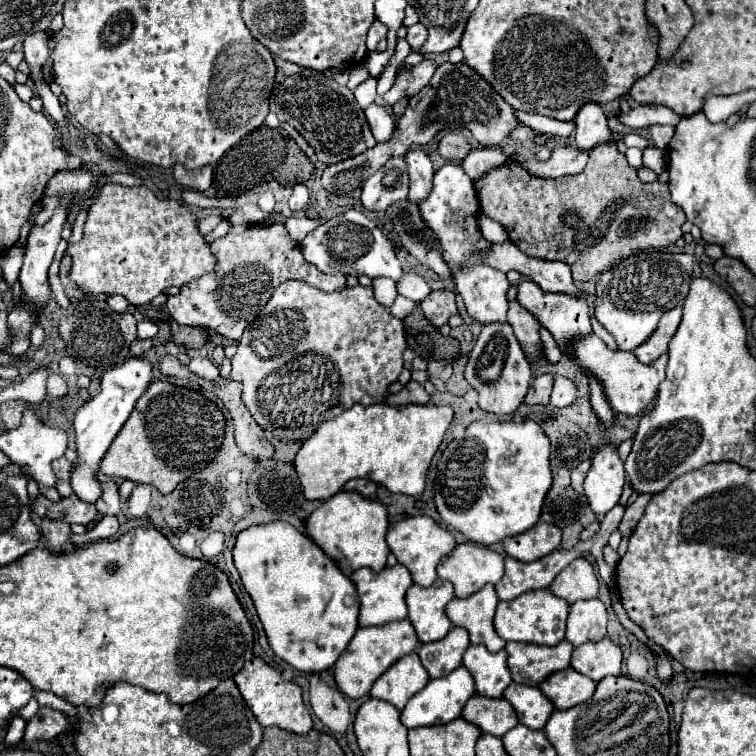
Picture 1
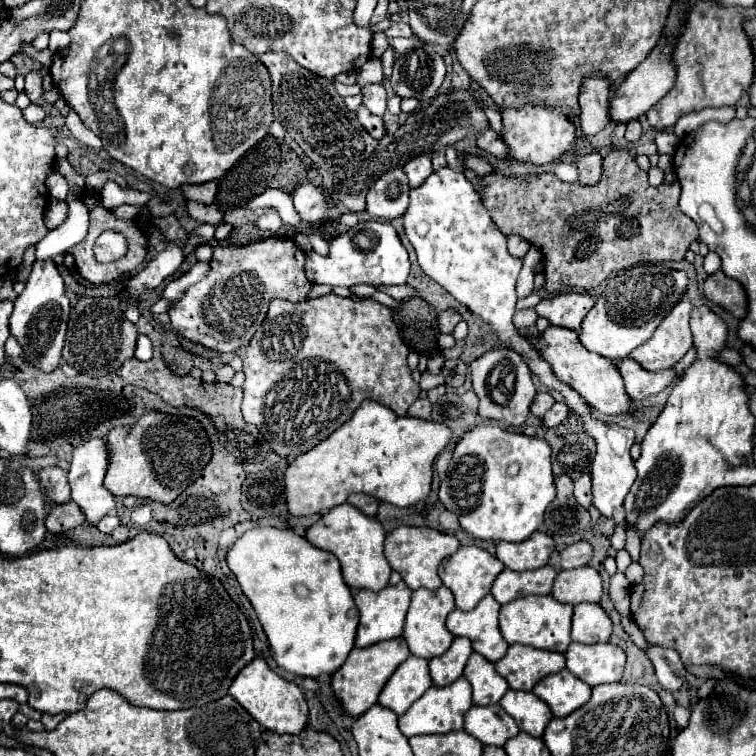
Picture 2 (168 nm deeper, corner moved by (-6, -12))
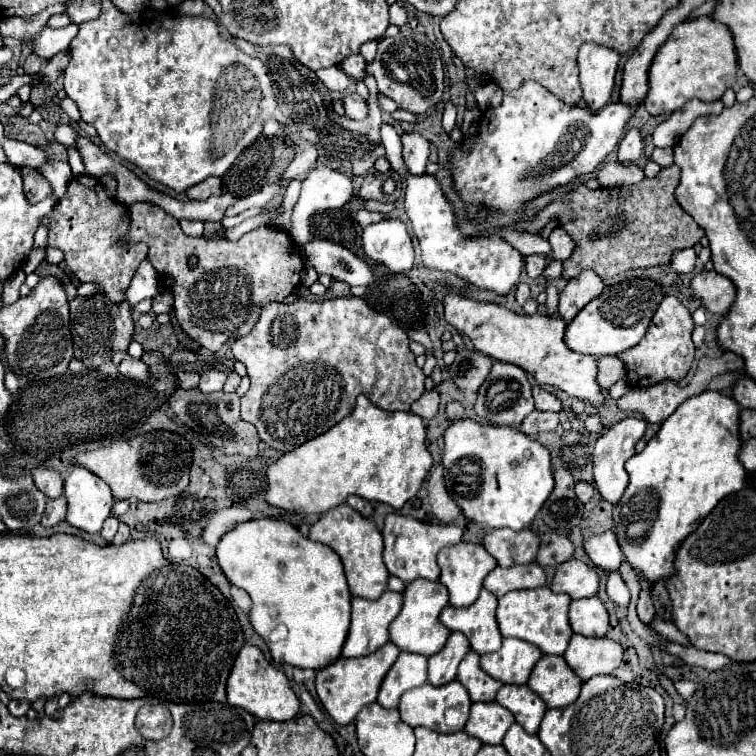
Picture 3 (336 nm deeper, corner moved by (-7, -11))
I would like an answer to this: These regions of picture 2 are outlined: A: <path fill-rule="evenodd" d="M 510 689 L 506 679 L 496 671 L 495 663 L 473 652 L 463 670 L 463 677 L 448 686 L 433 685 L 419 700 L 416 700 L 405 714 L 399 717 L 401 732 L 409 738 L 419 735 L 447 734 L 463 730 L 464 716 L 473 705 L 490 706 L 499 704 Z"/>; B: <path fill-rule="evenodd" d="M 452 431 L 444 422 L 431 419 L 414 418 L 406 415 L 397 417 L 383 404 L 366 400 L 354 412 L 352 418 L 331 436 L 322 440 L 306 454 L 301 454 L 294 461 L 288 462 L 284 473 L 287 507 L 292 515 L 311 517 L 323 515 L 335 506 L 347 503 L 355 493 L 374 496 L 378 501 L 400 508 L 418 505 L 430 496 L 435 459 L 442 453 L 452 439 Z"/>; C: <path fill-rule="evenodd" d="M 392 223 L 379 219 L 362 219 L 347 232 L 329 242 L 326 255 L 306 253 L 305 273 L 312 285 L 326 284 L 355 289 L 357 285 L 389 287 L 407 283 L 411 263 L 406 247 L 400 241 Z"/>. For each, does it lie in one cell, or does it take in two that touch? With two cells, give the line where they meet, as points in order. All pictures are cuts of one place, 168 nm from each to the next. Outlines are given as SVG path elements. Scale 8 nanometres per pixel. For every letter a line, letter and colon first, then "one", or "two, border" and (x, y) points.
A: two, border (463, 676), (470, 684), (473, 704)
B: one
C: one

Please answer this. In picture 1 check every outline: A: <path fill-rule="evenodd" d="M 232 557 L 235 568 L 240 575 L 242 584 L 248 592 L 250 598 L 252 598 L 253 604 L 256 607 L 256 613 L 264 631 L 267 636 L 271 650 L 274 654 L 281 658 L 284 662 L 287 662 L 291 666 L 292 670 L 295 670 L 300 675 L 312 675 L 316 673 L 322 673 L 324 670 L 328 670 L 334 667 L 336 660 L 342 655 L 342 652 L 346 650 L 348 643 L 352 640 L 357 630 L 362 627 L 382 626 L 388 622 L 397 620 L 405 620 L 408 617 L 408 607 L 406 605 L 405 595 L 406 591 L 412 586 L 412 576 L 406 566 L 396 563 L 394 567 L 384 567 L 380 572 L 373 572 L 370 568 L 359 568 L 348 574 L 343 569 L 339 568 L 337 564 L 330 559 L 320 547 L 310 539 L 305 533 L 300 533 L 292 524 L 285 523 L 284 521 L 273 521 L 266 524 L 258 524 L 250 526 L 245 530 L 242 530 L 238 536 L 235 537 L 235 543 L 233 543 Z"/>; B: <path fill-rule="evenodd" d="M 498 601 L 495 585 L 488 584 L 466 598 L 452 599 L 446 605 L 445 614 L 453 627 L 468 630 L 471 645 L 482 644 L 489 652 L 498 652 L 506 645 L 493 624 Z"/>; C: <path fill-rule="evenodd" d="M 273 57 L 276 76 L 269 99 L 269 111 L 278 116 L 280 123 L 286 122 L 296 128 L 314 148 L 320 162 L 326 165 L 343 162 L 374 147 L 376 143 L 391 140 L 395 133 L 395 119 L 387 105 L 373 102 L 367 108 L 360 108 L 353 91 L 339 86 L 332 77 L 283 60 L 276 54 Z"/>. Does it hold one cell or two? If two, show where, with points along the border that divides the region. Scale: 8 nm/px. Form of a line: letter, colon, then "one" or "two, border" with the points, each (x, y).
A: two, border (349, 574), (348, 577), (355, 588), (358, 599), (357, 625), (359, 627)
B: one
C: two, border (363, 109), (365, 120), (377, 142)

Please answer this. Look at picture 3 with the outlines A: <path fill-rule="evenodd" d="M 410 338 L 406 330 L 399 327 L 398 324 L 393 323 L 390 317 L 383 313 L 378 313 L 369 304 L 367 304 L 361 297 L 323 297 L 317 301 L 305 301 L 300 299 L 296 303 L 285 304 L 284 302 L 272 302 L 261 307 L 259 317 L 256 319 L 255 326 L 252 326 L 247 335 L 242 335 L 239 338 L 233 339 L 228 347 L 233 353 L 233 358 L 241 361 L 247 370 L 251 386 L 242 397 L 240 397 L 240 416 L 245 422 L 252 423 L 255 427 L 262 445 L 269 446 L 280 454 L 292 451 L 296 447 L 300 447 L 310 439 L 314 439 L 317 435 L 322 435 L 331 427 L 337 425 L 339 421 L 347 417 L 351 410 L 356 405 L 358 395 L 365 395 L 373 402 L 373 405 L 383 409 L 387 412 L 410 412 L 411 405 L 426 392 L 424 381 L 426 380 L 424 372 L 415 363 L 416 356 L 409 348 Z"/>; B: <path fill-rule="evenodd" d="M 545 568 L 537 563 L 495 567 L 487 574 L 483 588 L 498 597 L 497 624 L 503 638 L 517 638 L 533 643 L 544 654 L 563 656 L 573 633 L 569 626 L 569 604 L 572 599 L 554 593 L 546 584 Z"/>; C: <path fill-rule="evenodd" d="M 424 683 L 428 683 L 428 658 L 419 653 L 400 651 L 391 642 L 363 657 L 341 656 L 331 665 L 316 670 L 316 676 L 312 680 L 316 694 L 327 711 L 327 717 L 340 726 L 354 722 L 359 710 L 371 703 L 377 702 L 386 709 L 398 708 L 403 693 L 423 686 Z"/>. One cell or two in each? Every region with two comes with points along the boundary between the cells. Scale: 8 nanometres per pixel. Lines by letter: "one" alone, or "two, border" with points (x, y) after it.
A: one
B: two, border (546, 585), (542, 584), (532, 588), (517, 588), (498, 598)
C: two, border (400, 651), (380, 682), (376, 701)

